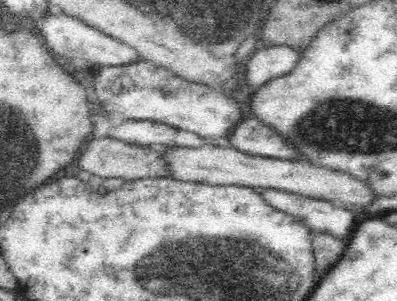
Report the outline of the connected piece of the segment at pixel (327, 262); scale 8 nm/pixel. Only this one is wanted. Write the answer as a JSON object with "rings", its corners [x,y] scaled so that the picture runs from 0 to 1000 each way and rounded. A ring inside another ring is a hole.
{"rings":[[[788,774],[791,847],[798,867],[798,914],[811,927],[866,847],[877,804],[826,774]]]}

